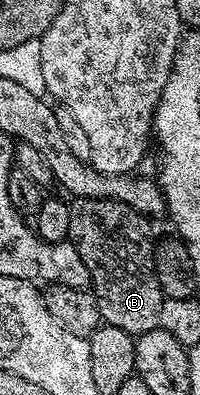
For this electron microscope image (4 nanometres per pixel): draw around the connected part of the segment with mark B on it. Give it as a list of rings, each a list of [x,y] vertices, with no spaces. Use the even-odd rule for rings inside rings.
[[[76,199],[69,203],[69,233],[67,239],[81,253],[85,269],[89,269],[91,286],[89,288],[97,301],[100,320],[106,326],[125,329],[125,333],[141,336],[159,326],[161,305],[164,293],[155,276],[155,245],[151,239],[151,227],[148,216],[139,215],[132,207],[112,199]]]

